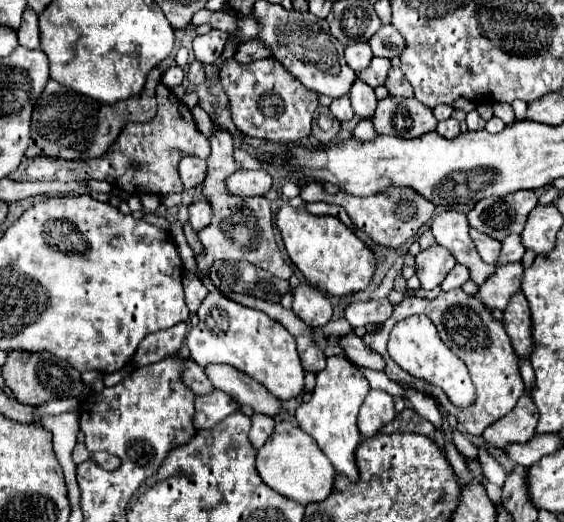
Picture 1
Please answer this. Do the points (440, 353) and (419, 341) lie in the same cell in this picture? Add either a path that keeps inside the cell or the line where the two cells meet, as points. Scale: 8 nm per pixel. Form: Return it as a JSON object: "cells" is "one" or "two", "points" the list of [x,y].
{"cells":"one","points":[[431,346]]}

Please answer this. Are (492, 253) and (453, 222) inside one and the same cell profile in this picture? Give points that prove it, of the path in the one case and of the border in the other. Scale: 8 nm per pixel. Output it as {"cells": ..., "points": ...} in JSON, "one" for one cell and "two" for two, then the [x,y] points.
{"cells":"two","points":[[470,228],[468,236],[471,236],[476,252],[479,253],[485,263],[496,265]]}

